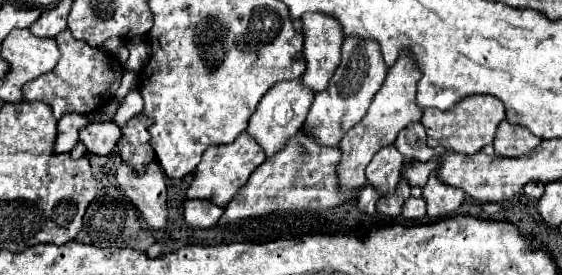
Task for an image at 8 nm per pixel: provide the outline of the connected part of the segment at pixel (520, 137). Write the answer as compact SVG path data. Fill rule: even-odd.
M506 120L498 126L494 148L500 156L524 156L530 150L534 150L542 140L538 140L530 130L526 128L514 128L514 124L506 124Z

